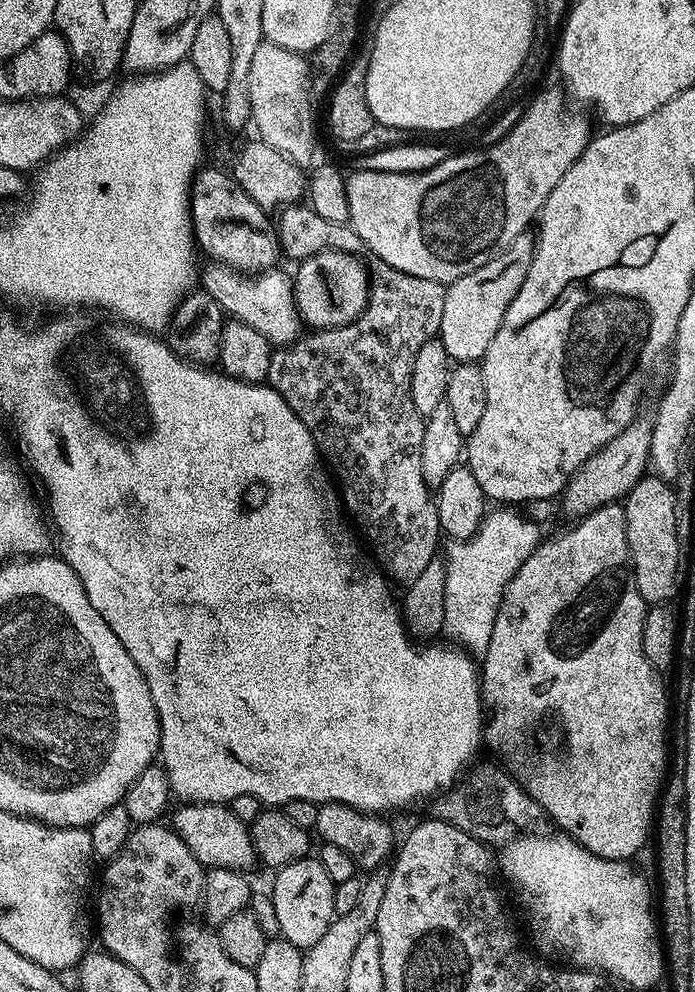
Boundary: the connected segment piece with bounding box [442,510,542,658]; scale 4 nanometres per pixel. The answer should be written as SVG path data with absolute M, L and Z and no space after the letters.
M500 510L504 512L489 511L480 522L477 529L468 540L452 540L449 543L448 553L442 556L446 576L444 590L444 626L443 631L448 632L447 639L455 642L473 658L483 658L490 646L490 634L494 628L494 618L498 614L500 599L504 588L510 582L522 562L536 549L542 539L542 533L536 529L535 519L527 520L519 516L516 510Z

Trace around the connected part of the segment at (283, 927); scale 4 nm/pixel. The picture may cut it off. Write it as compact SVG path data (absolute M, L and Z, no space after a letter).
M305 858L290 862L275 873L276 881L272 884L272 912L276 915L276 924L280 927L279 935L293 946L307 950L326 934L336 916L334 894L336 885L330 874L322 870L319 859Z

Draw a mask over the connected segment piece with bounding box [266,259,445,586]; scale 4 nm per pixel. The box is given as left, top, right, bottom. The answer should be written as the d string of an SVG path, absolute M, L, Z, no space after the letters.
M373 259L367 265L366 271L370 277L370 287L368 289L368 306L366 311L352 321L350 324L344 324L340 328L325 328L323 330L312 330L307 334L301 335L299 338L277 347L273 351L270 358L270 370L268 371L267 385L273 388L286 402L286 406L290 406L290 410L294 410L294 414L298 414L298 418L306 426L306 430L310 430L310 434L316 443L316 449L319 450L323 463L330 469L331 475L334 477L335 483L338 485L339 495L342 497L343 507L346 509L347 515L356 519L355 527L364 531L363 539L372 543L371 551L376 551L375 559L378 561L379 567L393 581L397 580L401 586L413 584L422 574L422 570L426 570L426 566L430 566L430 562L437 555L436 543L442 540L440 530L440 519L438 518L438 510L434 499L433 489L429 488L428 483L422 478L422 434L424 433L424 420L416 413L414 402L410 398L410 374L412 373L412 363L418 354L420 347L432 337L435 337L440 330L442 322L442 306L444 305L444 289L445 285L434 282L430 278L418 278L414 274L406 274L402 270L398 270L394 266L390 266L386 262Z

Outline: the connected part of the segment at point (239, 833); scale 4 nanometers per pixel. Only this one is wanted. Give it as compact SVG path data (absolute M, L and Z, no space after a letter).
M185 803L171 813L171 827L186 842L186 846L205 869L235 868L249 870L257 867L256 851L248 833L249 825L235 816L228 804Z

